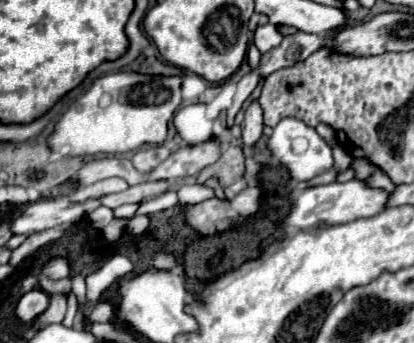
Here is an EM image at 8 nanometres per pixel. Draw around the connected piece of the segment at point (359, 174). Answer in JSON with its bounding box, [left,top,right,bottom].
[351,158,379,180]

